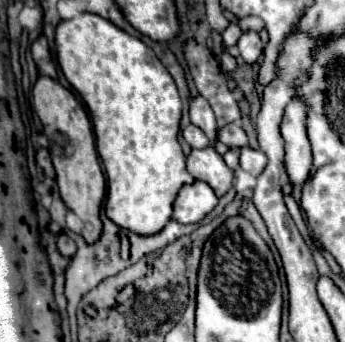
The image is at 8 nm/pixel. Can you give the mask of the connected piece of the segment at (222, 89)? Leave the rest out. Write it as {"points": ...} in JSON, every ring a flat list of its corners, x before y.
{"points":[[188,40,184,54,186,54,190,74,192,74,192,80,198,88,198,92,210,102,210,106,216,114,218,128,238,120,240,110,238,110,236,98,232,92,228,92,220,64,212,56,212,52,208,48,198,46,194,40]]}

